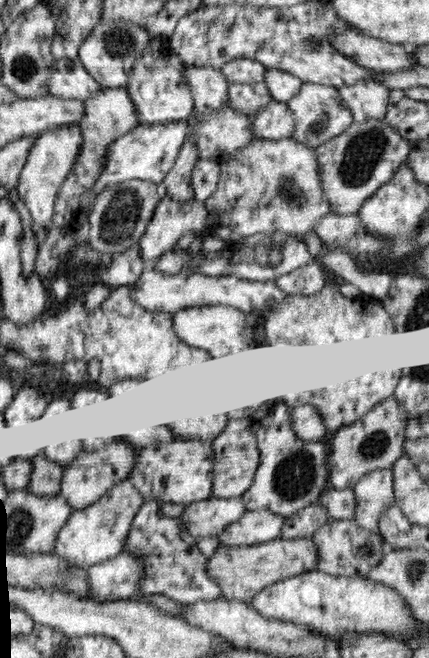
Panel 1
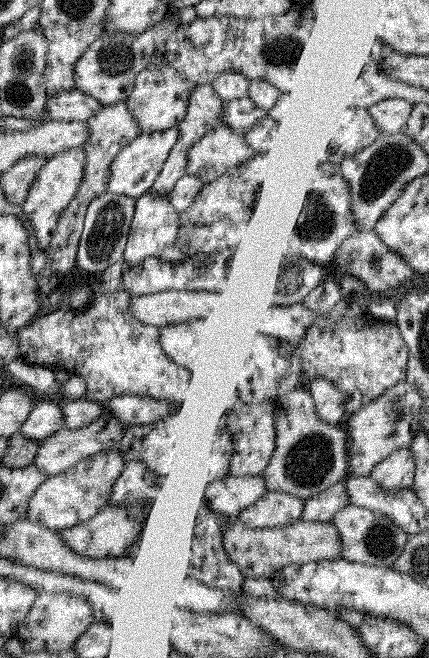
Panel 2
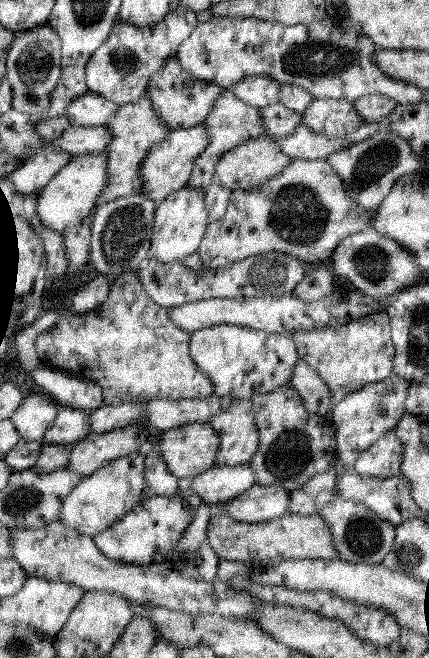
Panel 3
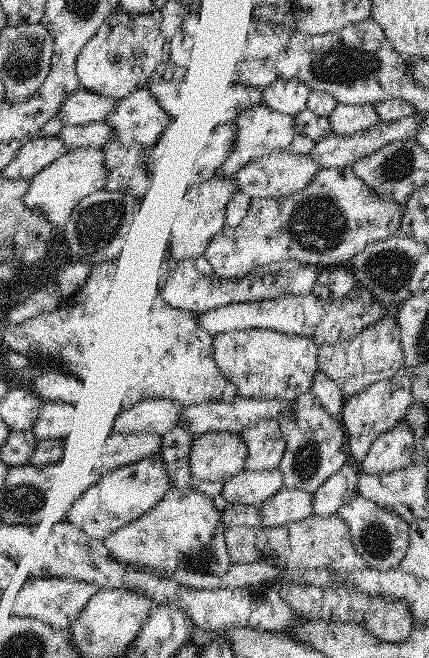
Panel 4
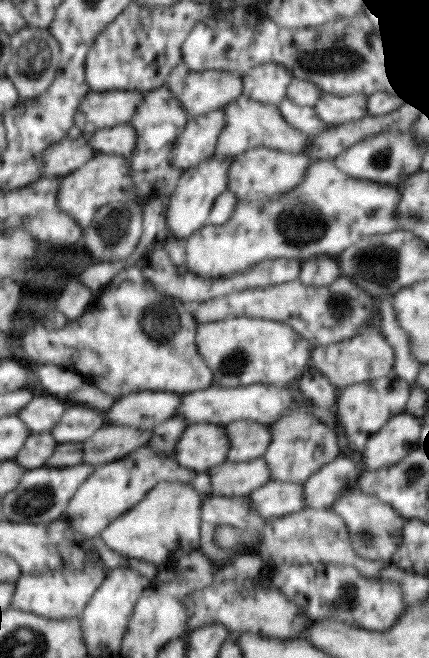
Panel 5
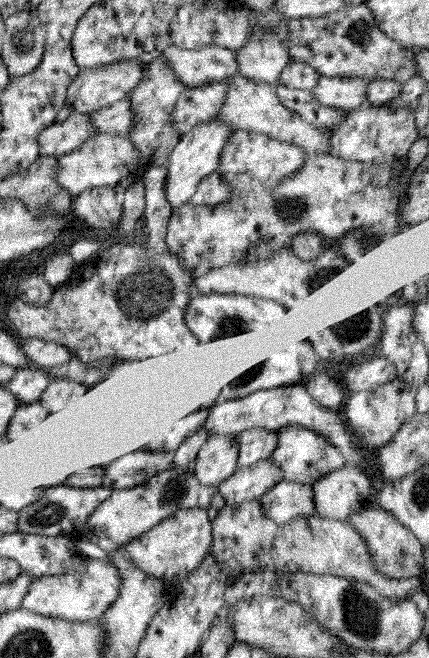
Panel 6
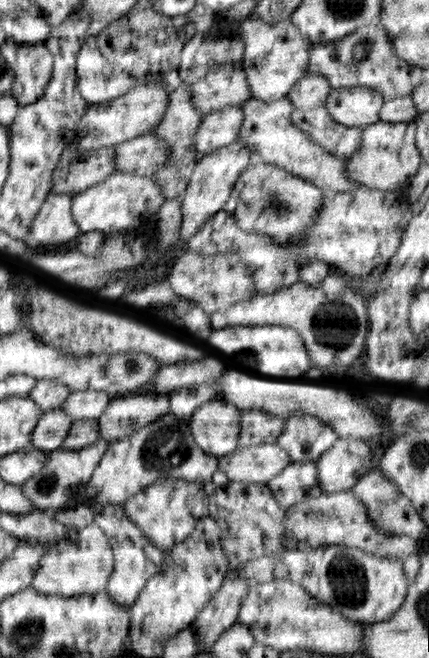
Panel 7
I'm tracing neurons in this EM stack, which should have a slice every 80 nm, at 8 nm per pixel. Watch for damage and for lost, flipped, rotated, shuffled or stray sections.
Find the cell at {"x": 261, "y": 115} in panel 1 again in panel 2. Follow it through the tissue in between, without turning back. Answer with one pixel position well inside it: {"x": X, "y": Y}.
{"x": 267, "y": 137}

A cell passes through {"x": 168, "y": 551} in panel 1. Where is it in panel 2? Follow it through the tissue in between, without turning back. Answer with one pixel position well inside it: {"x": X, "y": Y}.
{"x": 203, "y": 559}

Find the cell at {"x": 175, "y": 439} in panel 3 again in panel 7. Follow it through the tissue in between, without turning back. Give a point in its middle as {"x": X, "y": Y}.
{"x": 216, "y": 429}

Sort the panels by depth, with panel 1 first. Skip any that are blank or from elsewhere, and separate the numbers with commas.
1, 2, 3, 4, 5, 6, 7

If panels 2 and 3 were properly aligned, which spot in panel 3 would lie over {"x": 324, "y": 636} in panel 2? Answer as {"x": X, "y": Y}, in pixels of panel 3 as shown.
{"x": 307, "y": 631}

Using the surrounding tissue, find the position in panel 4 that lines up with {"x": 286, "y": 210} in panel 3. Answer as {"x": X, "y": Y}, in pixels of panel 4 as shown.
{"x": 303, "y": 216}

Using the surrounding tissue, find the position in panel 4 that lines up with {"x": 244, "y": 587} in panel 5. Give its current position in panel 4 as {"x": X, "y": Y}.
{"x": 258, "y": 592}

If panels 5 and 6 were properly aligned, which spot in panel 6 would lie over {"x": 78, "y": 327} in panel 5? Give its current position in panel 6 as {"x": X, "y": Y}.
{"x": 64, "y": 302}

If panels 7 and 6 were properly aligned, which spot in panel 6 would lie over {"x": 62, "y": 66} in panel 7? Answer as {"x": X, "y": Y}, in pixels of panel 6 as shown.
{"x": 55, "y": 36}

